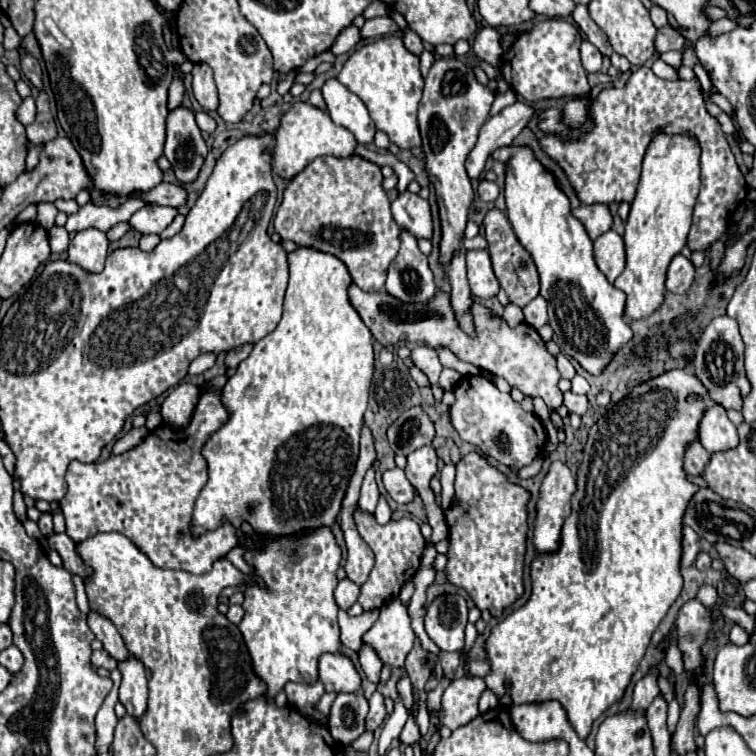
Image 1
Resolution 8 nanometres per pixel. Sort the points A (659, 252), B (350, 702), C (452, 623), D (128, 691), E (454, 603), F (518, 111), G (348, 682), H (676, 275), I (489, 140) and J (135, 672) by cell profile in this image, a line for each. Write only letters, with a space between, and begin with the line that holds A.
A
B
C E
D J
F I
G
H

